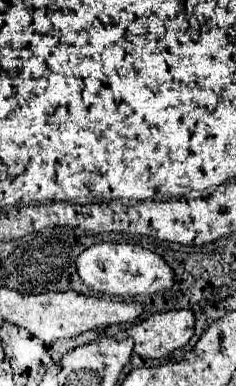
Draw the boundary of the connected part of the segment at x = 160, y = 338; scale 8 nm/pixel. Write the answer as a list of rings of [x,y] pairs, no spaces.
[[[167,310],[151,314],[141,324],[121,330],[115,338],[133,338],[133,352],[139,358],[163,358],[191,340],[193,324],[195,318],[191,310]]]

